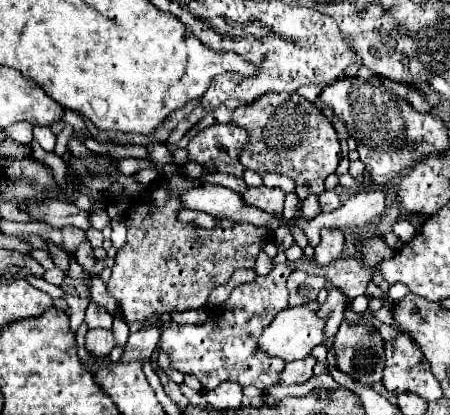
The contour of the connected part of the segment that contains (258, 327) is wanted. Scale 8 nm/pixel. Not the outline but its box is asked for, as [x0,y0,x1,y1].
[160,264,292,390]

